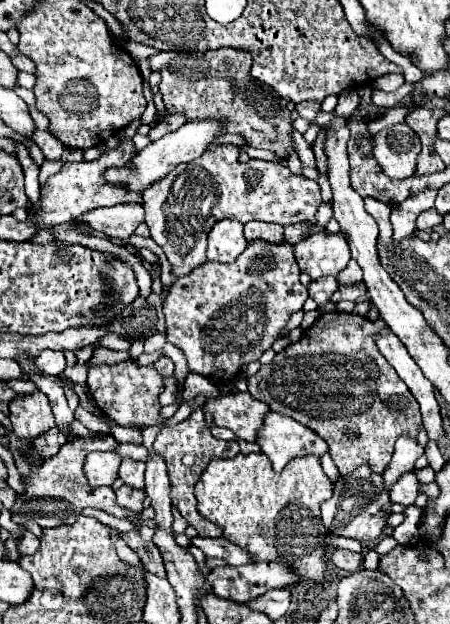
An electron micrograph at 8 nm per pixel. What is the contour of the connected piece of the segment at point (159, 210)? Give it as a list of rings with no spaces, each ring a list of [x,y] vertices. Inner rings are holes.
[[[233,144],[215,146],[207,150],[197,160],[191,160],[189,164],[179,164],[173,172],[169,172],[165,178],[157,180],[151,188],[143,192],[145,202],[145,224],[151,230],[151,238],[165,250],[165,256],[171,264],[171,274],[181,278],[187,276],[193,268],[207,262],[205,258],[205,246],[207,246],[207,234],[213,228],[213,224],[221,218],[233,218],[241,224],[247,224],[251,220],[259,222],[275,222],[275,224],[295,224],[303,220],[315,222],[317,206],[321,204],[321,190],[315,180],[295,176],[285,164],[277,162],[265,162],[265,160],[249,160],[247,164],[239,164],[239,148]]]

